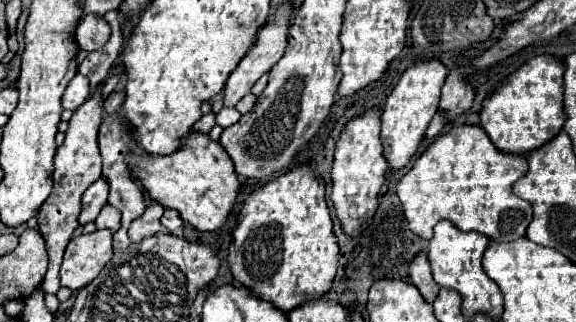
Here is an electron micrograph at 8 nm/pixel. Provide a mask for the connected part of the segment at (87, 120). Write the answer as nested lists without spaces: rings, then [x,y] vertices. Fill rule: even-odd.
[[[105,80],[97,86],[97,90],[91,94],[87,102],[83,102],[73,118],[69,120],[69,130],[65,134],[65,142],[57,148],[55,154],[55,172],[53,172],[53,192],[49,198],[43,202],[37,222],[39,222],[39,232],[45,240],[45,248],[49,254],[49,270],[47,276],[41,284],[43,292],[57,294],[59,290],[59,266],[63,260],[63,252],[73,236],[73,232],[79,228],[79,214],[81,214],[81,198],[85,190],[101,176],[101,154],[99,154],[99,144],[97,144],[97,132],[99,126],[105,118],[105,100],[103,100],[103,90]]]

